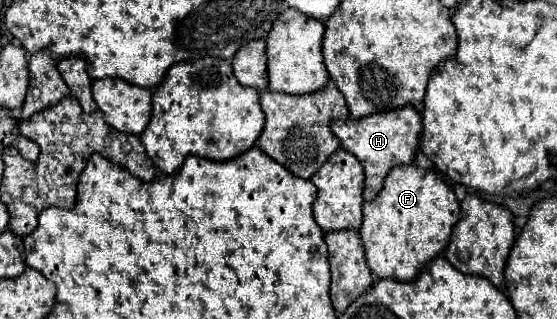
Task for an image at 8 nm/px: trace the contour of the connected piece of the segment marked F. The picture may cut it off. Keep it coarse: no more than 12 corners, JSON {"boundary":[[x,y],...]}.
{"boundary":[[396,165],[358,229],[374,277],[412,281],[460,205],[450,185]]}

